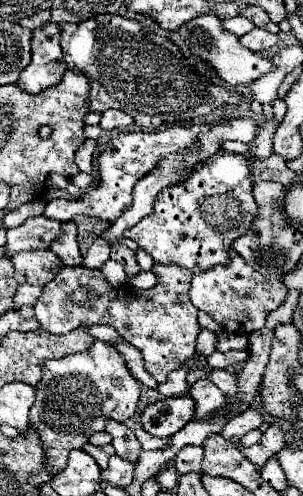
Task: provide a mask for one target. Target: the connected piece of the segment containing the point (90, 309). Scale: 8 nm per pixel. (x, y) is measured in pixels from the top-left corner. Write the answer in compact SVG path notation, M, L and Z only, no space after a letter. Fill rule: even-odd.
M153 264L151 272L157 276L157 284L149 290L137 288L113 288L101 270L89 270L83 266L65 266L55 280L43 286L43 296L39 296L33 306L41 328L53 334L67 334L75 328L105 324L117 330L117 334L135 346L143 354L147 372L157 380L165 382L171 370L177 370L185 360L195 354L195 340L201 330L197 322L197 308L189 300L191 272L179 268L177 264ZM77 288L85 288L89 298L85 302L73 302L71 294Z

